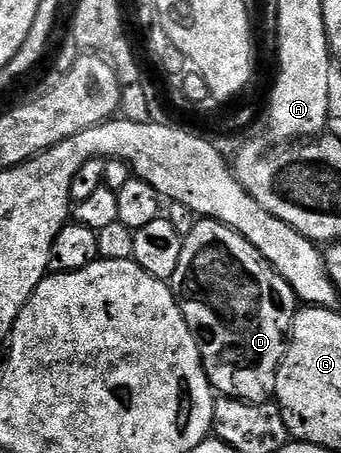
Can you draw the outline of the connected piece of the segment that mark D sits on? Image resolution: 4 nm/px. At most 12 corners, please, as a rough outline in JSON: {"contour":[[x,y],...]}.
{"contour":[[243,235],[184,237],[172,284],[218,394],[275,394],[299,302]]}

